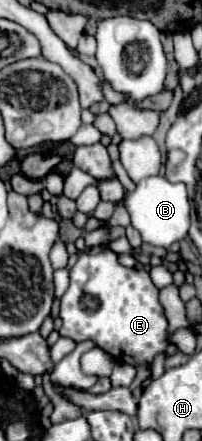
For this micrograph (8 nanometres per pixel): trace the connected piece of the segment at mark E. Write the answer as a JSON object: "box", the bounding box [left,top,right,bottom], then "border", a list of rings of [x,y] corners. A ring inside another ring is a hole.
{"box":[60,247,174,367],"border":[[[108,247],[100,253],[80,253],[76,265],[70,269],[70,287],[62,295],[60,305],[60,335],[70,337],[76,343],[92,339],[100,349],[104,349],[108,355],[112,355],[120,363],[128,363],[134,367],[152,365],[154,357],[158,353],[166,353],[174,347],[170,343],[168,335],[168,319],[164,315],[164,309],[158,301],[158,289],[152,283],[146,269],[128,269],[120,265],[118,255]]]}

